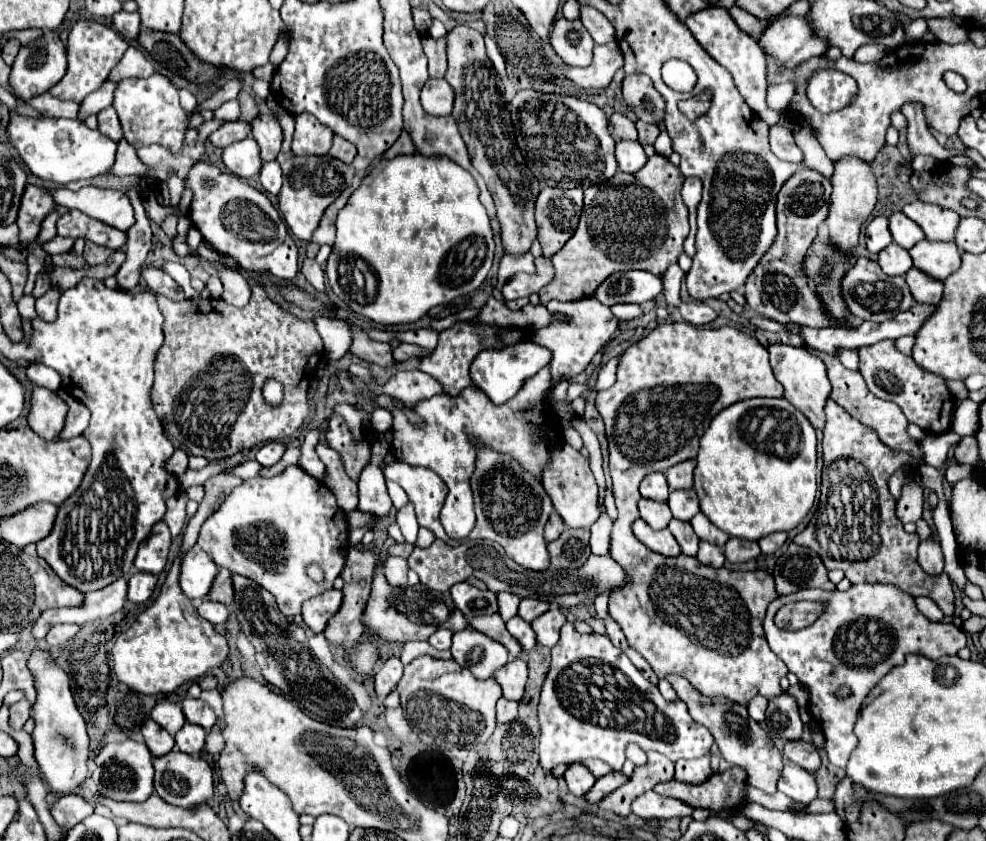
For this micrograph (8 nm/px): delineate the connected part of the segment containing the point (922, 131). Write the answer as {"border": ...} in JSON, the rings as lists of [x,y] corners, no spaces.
{"border":[[[907,102],[901,108],[901,112],[909,120],[909,124],[907,124],[907,144],[909,144],[909,152],[911,152],[913,158],[919,156],[919,154],[929,154],[929,156],[933,156],[937,160],[947,160],[949,156],[957,154],[957,152],[945,150],[943,146],[937,144],[937,140],[933,138],[933,134],[927,128],[923,104]]]}

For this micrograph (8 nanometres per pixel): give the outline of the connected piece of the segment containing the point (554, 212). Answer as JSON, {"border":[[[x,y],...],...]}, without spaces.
{"border":[[[541,188],[535,202],[537,238],[543,248],[543,256],[551,258],[573,236],[583,210],[583,188]]]}

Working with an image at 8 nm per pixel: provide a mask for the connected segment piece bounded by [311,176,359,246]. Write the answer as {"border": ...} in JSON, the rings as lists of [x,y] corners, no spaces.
{"border":[[[355,176],[353,182],[347,186],[347,190],[343,190],[343,194],[325,210],[325,214],[323,214],[323,218],[321,218],[321,222],[319,222],[319,228],[315,230],[315,234],[313,234],[313,238],[311,238],[313,242],[317,242],[317,244],[329,244],[329,246],[335,242],[335,220],[337,220],[337,214],[339,214],[339,210],[347,204],[351,192],[353,192],[357,186],[359,186],[359,176]]]}

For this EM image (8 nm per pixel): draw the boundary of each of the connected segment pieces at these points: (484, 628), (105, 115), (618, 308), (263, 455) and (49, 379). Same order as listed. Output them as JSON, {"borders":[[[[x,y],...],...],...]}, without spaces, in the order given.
{"borders":[[[[499,614],[477,616],[477,618],[467,620],[467,624],[469,624],[469,628],[473,628],[473,630],[477,630],[477,632],[483,632],[485,636],[489,636],[489,638],[493,638],[495,642],[503,644],[503,646],[509,650],[511,658],[517,658],[517,656],[521,654],[521,646],[515,642],[515,638],[511,638],[511,634],[507,632],[507,628],[505,628],[503,620],[499,618]]],[[[109,106],[109,108],[105,108],[105,110],[101,110],[99,114],[97,114],[97,120],[99,120],[99,132],[101,134],[105,134],[105,136],[109,136],[113,142],[121,142],[121,138],[123,138],[123,132],[121,132],[121,126],[119,126],[119,120],[117,120],[117,114],[115,114],[115,110]]],[[[615,304],[615,306],[611,306],[611,312],[623,320],[631,320],[631,318],[641,316],[641,308],[635,304]]],[[[267,442],[267,444],[263,444],[259,448],[257,460],[259,460],[261,466],[273,466],[273,464],[277,464],[281,460],[283,452],[285,452],[285,446],[281,442]]],[[[29,364],[27,370],[25,370],[25,374],[37,386],[45,386],[49,390],[57,390],[59,388],[59,374],[55,374],[55,370],[51,370],[47,366]]]]}

